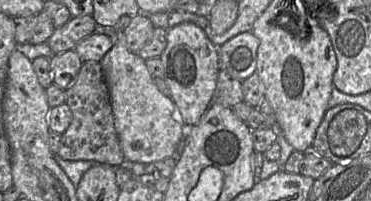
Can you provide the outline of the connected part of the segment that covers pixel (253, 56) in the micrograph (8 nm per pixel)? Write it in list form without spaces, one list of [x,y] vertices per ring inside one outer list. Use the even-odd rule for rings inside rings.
[[[250,31],[240,33],[219,47],[220,69],[226,69],[234,78],[243,81],[256,72],[258,38]]]

